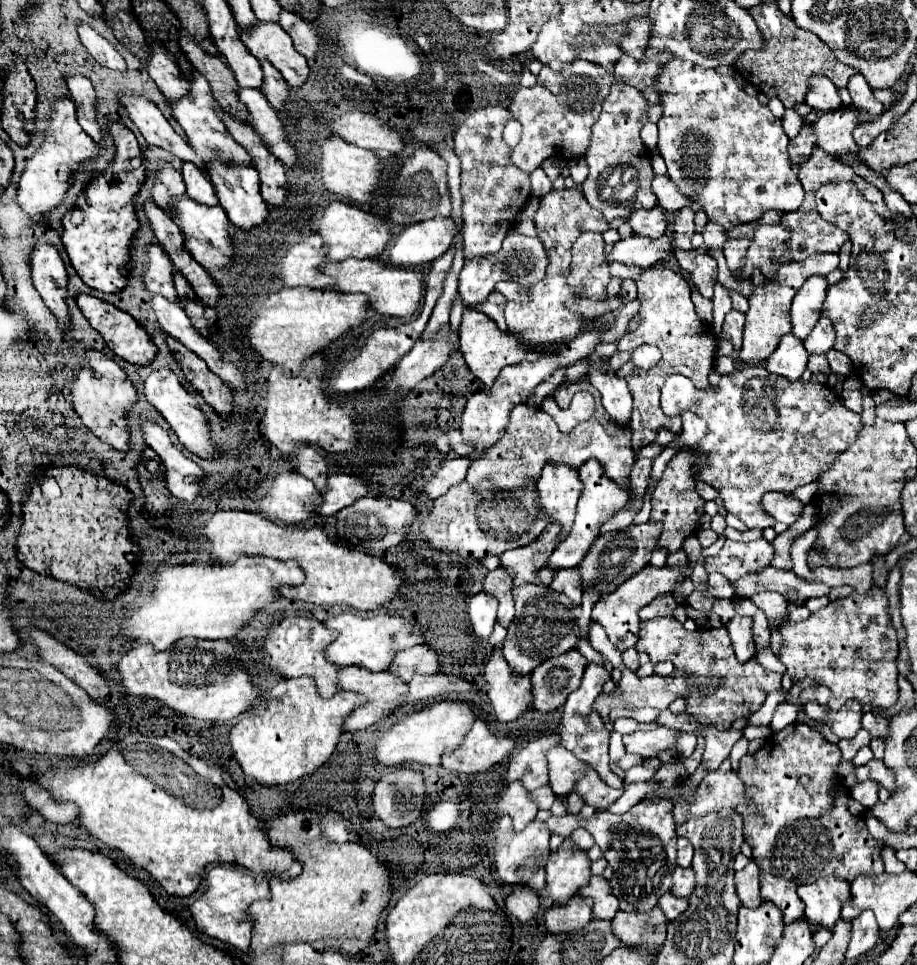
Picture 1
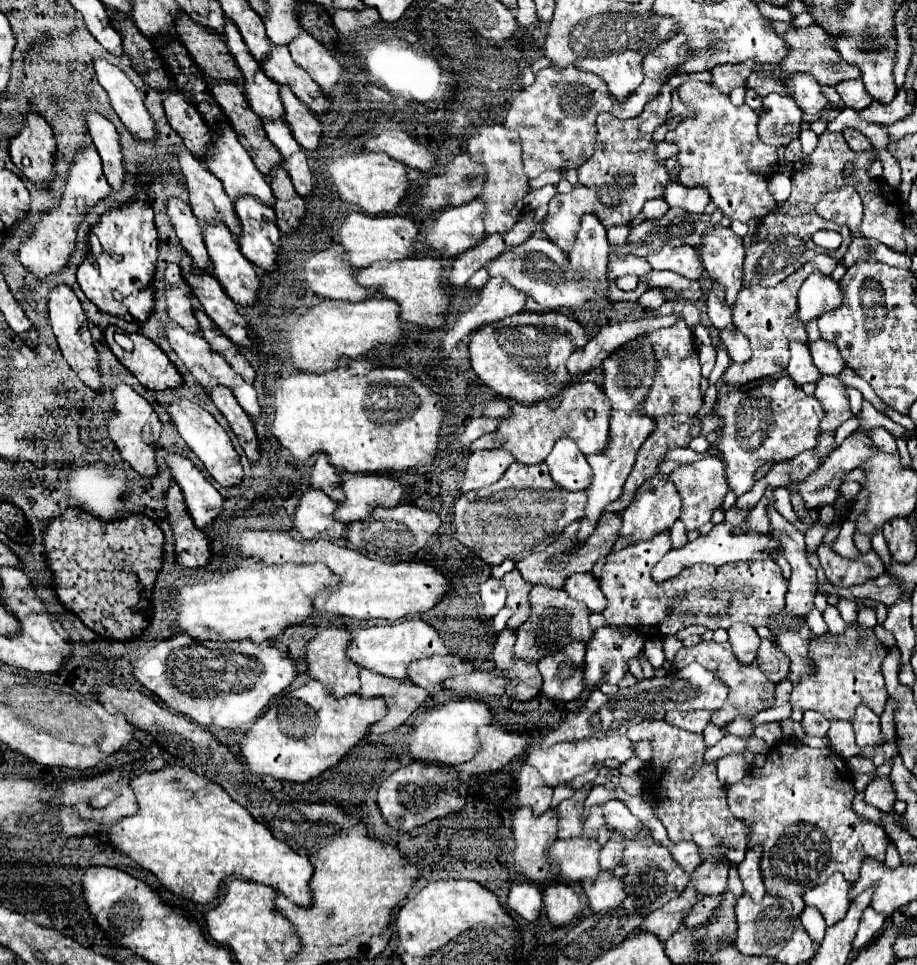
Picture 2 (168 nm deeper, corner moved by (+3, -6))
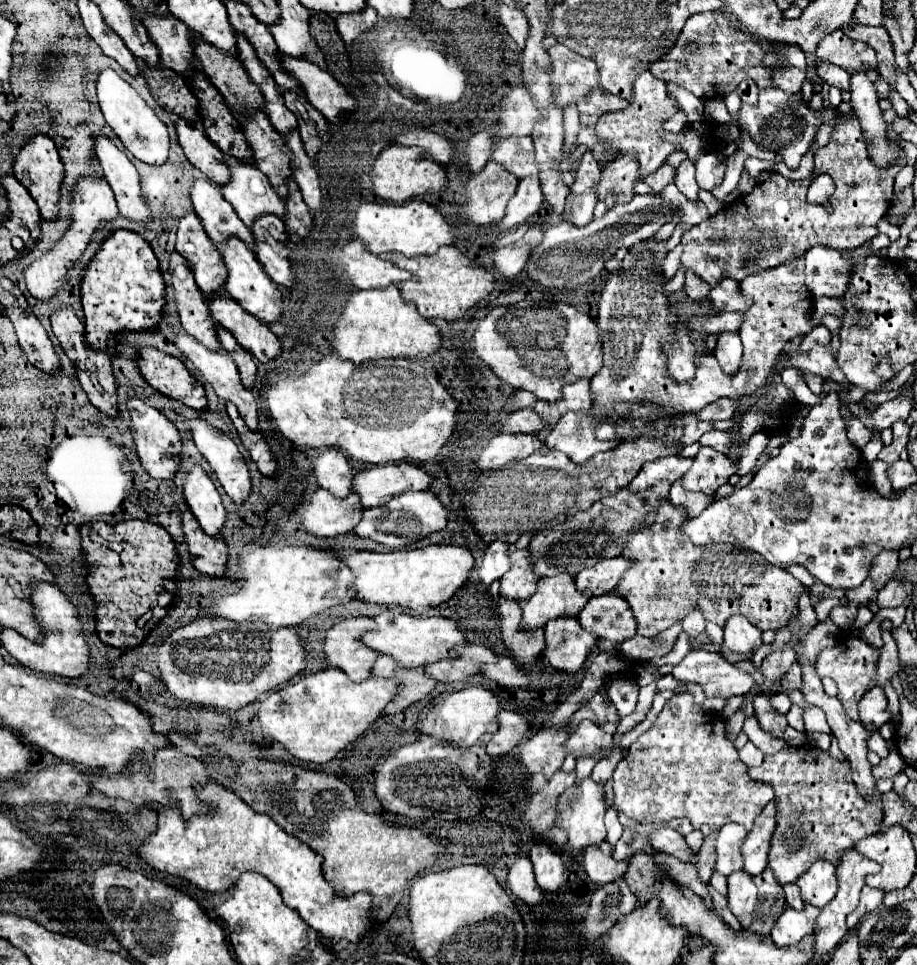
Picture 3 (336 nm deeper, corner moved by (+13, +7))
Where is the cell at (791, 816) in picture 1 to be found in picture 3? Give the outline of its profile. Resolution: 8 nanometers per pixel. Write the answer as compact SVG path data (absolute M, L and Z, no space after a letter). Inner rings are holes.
M791 747L767 755L763 765L749 771L753 779L765 781L775 789L777 829L771 839L769 869L773 869L781 885L795 883L817 859L837 865L845 849L881 829L881 793L875 793L871 801L859 795L849 773L849 763L837 761L821 749Z

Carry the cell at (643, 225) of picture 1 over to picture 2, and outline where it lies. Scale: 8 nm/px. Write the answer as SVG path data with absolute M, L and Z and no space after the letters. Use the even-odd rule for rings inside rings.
M655 198L651 202L645 202L643 206L643 218L645 220L659 220L663 218L663 214L667 214L669 206L663 202L663 198Z

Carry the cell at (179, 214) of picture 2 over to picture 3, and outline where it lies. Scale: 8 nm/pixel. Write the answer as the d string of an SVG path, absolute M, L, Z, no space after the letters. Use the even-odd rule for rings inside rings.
M187 213L179 221L177 253L181 253L193 265L195 281L205 299L215 297L215 291L223 289L227 277L225 263L221 261L219 249L213 241L209 241L209 235L205 233L201 219L197 219L195 213Z

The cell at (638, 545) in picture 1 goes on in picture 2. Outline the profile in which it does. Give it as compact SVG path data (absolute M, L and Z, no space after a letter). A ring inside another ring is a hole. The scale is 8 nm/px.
M659 474L653 476L637 490L629 508L625 508L623 526L619 530L619 538L613 546L613 552L619 552L619 550L633 546L637 542L643 542L643 540L651 540L655 534L669 530L673 526L673 522L679 518L679 510L681 510L681 498L679 498L675 486L671 486L671 482L667 482L667 476L659 476Z

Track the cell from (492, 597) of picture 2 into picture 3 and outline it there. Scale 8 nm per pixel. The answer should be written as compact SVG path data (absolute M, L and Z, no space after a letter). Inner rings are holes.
M497 539L489 545L489 549L485 551L485 557L483 557L483 563L479 567L479 577L485 585L491 585L493 581L501 579L503 573L507 573L507 569L511 567L511 561L509 561L509 543Z

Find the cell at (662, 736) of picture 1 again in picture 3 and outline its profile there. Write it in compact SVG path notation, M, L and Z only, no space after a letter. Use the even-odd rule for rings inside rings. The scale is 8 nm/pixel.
M583 721L573 735L569 735L565 743L565 753L573 753L575 757L581 755L595 755L597 751L609 749L613 737L607 735L601 727L591 721Z

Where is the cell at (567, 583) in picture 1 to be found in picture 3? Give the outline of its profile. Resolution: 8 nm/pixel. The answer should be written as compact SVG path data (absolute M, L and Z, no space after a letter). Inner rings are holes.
M613 557L613 559L605 559L599 561L597 565L583 569L581 573L577 573L577 589L591 589L593 595L601 595L601 593L609 593L617 587L617 583L621 581L621 577L625 575L625 571L633 565L633 561L629 557Z

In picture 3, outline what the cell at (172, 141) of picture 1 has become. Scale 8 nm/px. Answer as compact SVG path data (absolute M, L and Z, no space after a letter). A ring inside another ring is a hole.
M197 179L191 201L207 235L217 245L225 245L229 237L237 237L249 245L253 243L251 229L237 217L237 213L233 213L233 207L221 197L221 189L217 185L211 185L207 179Z

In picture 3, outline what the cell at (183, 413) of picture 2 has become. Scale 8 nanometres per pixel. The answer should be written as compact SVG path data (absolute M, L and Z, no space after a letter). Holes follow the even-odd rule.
M203 419L191 421L191 433L197 449L209 461L221 487L235 503L245 503L251 493L251 477L245 459L241 461L241 451L233 439Z

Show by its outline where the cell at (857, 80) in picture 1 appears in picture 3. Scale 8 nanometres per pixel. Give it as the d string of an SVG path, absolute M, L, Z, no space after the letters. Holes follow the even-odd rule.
M817 61L815 69L817 69L817 75L821 81L825 81L833 87L839 87L839 89L849 89L849 79L851 79L849 71L841 69L829 61Z

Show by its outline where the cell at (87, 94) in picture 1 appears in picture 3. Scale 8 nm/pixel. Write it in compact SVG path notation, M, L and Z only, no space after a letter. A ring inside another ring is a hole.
M103 135L95 139L95 153L105 171L105 179L115 193L121 215L133 223L139 223L141 227L149 227L153 215L147 205L147 199L141 193L139 173L135 165L127 159L123 151L113 145L113 141Z

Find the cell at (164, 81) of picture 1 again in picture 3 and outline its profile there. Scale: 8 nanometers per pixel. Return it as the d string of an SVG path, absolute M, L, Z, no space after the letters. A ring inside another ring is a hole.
M177 121L177 135L187 159L199 171L203 171L209 181L213 181L219 187L231 181L231 173L221 149L217 149L217 145L213 145L201 129L189 125L187 121Z

